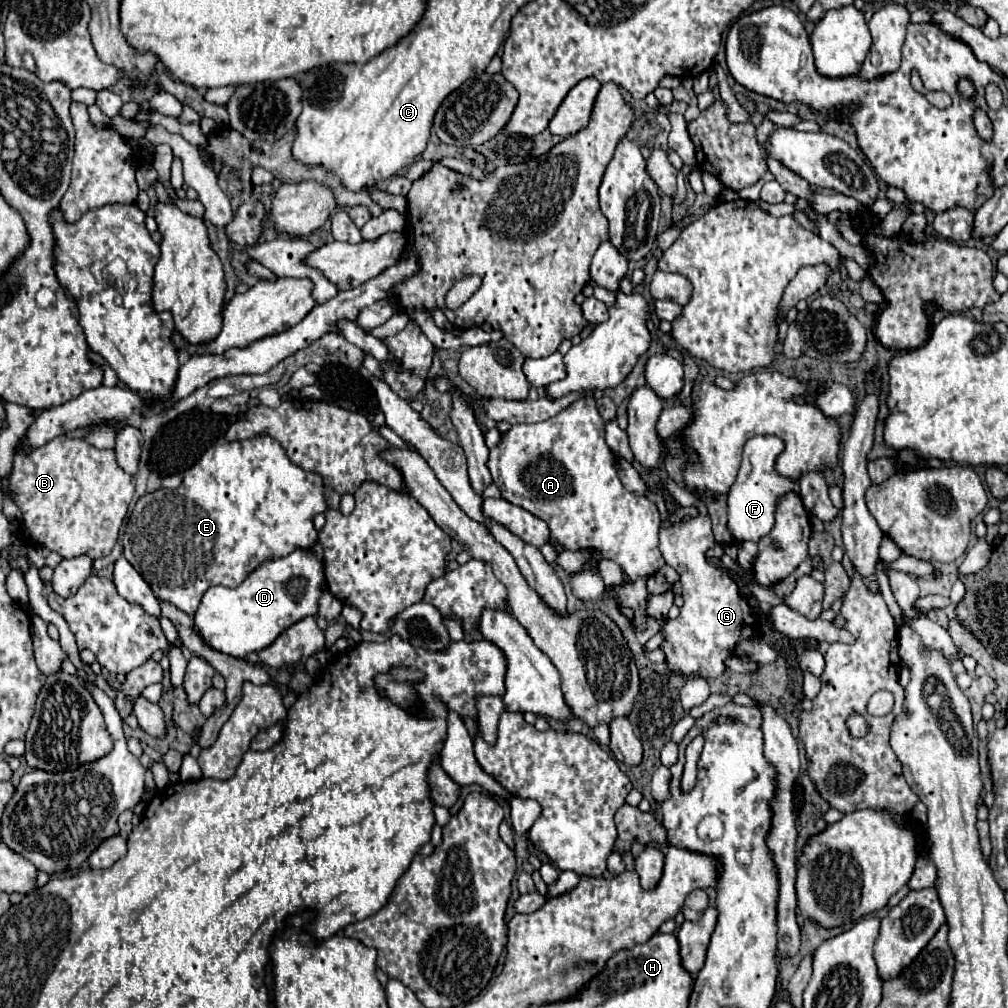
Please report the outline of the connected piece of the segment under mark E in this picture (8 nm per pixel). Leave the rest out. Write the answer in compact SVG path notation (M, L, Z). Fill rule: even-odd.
M259 435L245 441L215 443L183 473L177 489L159 489L137 501L123 535L123 555L151 585L157 599L165 599L193 617L209 587L237 587L249 573L259 569L263 561L287 557L287 553L295 549L311 549L317 539L313 517L327 509L323 479L317 473L299 469L273 437Z

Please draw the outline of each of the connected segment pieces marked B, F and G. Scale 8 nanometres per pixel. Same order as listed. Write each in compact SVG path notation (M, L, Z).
M55 437L47 445L35 449L31 455L15 455L11 473L13 501L23 511L23 527L31 537L31 543L43 545L61 557L89 555L91 559L107 557L119 537L123 517L133 499L133 477L127 475L115 461L113 451L99 451L83 439Z
M757 435L745 443L743 461L737 473L737 479L729 487L729 531L737 541L759 541L765 537L775 525L775 509L777 503L791 491L797 489L797 481L791 477L783 477L775 469L775 461L779 453L783 453L785 443L775 435Z
M697 513L689 521L679 519L663 525L659 531L659 551L667 565L679 573L685 601L679 617L665 621L661 629L665 633L665 643L661 649L667 655L669 669L681 675L701 675L705 679L721 675L725 669L723 659L733 653L735 643L757 635L749 605L741 599L739 587L731 573L709 565L705 559L707 549L715 545L717 541L711 533L711 519L703 513Z

